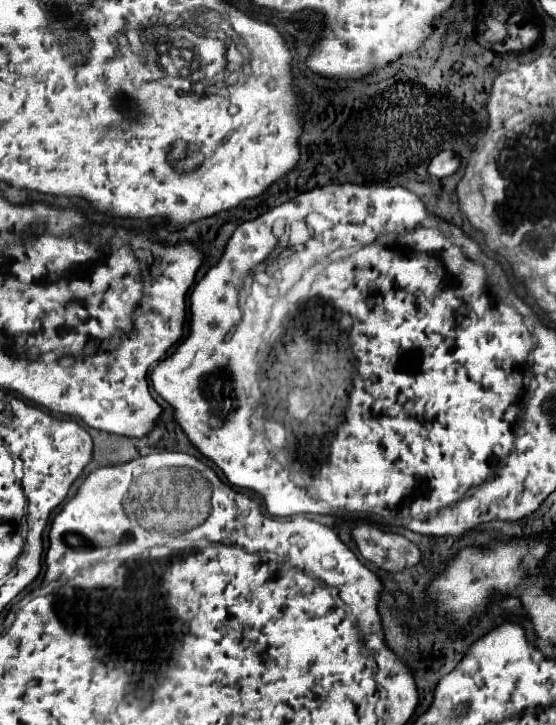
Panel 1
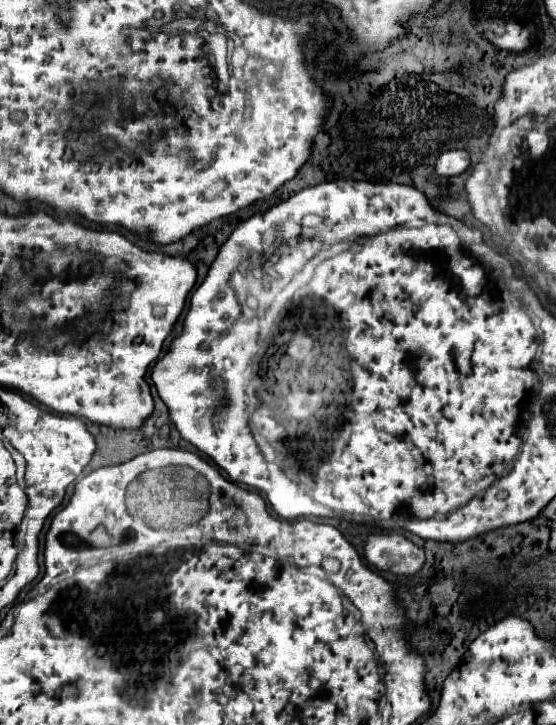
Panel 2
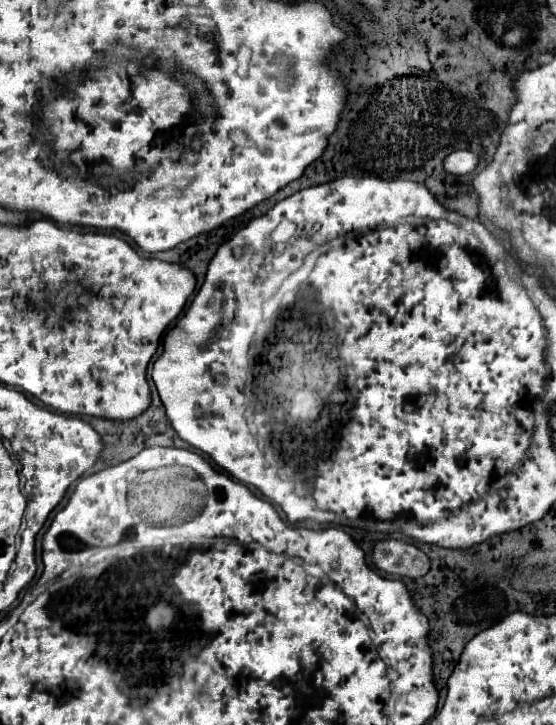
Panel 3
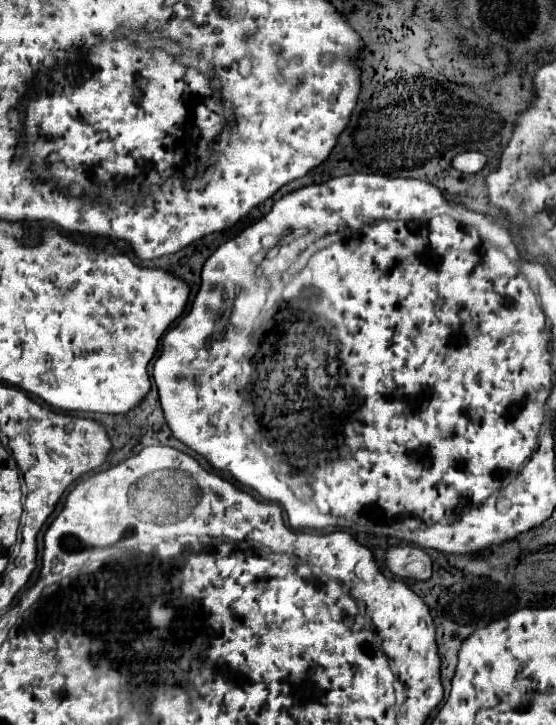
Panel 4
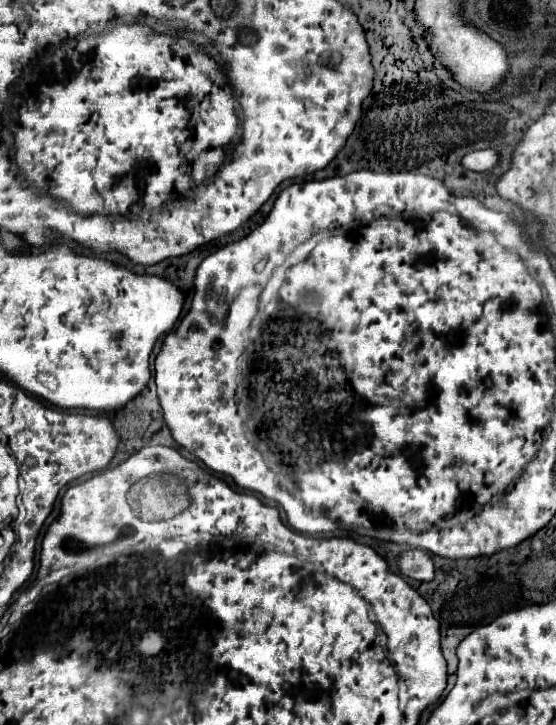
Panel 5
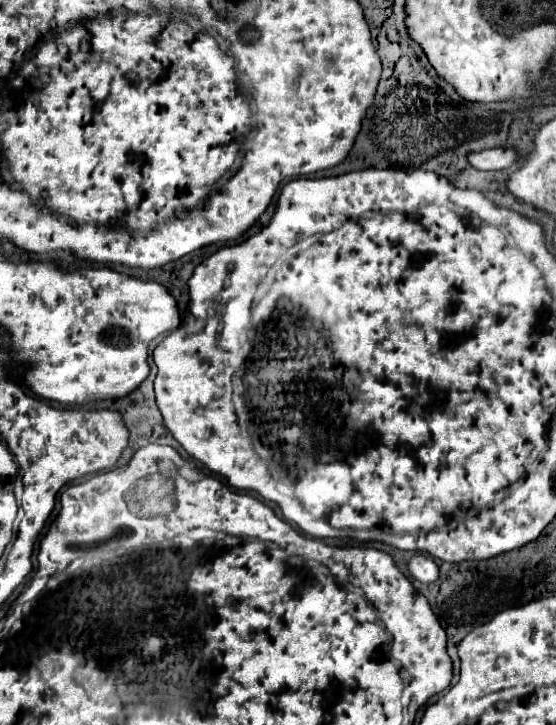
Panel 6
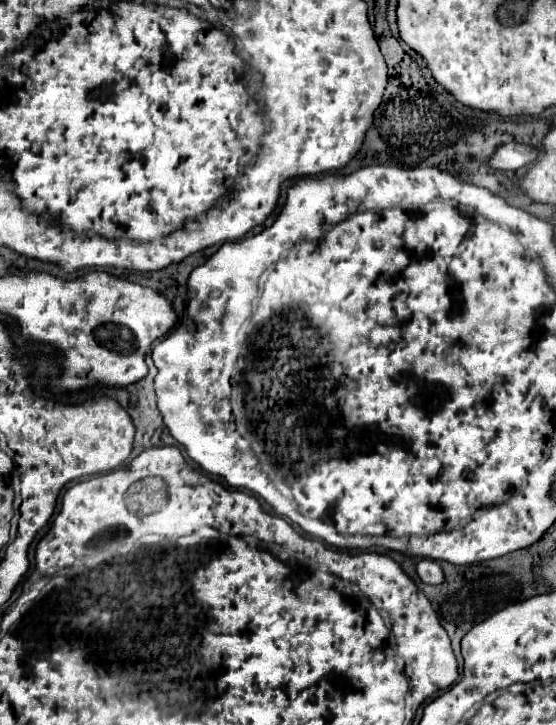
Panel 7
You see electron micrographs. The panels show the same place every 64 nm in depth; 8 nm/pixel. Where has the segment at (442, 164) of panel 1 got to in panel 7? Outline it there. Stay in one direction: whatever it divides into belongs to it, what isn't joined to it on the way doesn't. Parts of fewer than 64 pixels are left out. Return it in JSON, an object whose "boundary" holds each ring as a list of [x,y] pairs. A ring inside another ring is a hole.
{"boundary":[[[504,144],[496,148],[492,156],[488,156],[486,164],[494,170],[520,170],[536,160],[536,150],[526,144]]]}

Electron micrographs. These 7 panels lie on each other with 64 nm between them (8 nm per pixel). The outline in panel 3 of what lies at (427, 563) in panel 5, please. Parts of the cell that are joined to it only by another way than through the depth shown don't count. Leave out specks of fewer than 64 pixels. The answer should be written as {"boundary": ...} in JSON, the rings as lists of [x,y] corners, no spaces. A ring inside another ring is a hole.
{"boundary":[[[386,538],[376,542],[372,548],[372,562],[388,574],[408,578],[420,578],[430,568],[428,556],[414,544],[408,544],[400,538]]]}

